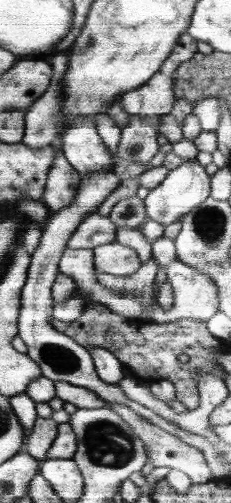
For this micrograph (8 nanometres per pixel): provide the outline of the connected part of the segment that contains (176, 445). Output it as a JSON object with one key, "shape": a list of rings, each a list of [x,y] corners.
{"shape":[[[109,401],[109,405],[111,405],[112,410],[118,412],[135,429],[135,434],[143,441],[145,450],[147,450],[147,464],[152,464],[155,467],[167,466],[167,468],[183,471],[189,476],[193,485],[203,484],[213,479],[209,465],[206,463],[206,458],[201,450],[189,446],[178,436],[163,430],[160,426],[151,424],[146,418],[139,416],[133,408],[129,408],[127,404],[117,404]]]}

